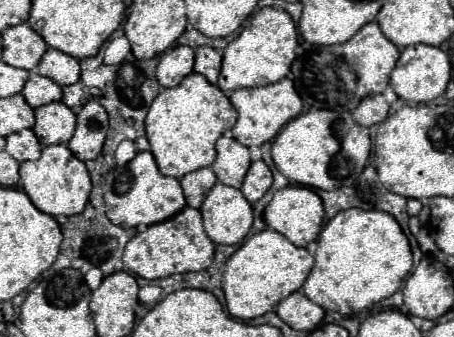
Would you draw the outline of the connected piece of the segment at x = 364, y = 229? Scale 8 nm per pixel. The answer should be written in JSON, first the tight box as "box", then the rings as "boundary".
{"box":[302,207,412,317],"boundary":[[[350,207],[334,215],[318,237],[314,269],[302,285],[308,299],[324,310],[334,309],[344,317],[371,309],[376,301],[390,297],[404,283],[412,267],[412,253],[406,235],[394,217],[378,211]]]}

